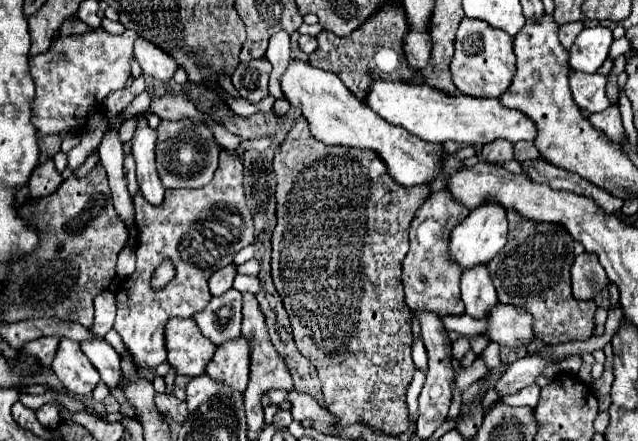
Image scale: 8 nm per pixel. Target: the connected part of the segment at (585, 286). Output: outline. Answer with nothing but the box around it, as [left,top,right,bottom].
[571,253,609,299]

